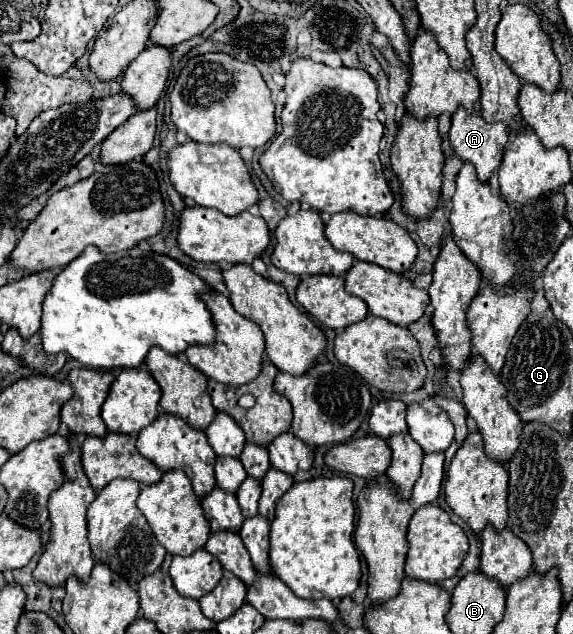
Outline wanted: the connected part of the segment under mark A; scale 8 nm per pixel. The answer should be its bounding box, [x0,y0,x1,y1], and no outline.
[450,109,510,181]

